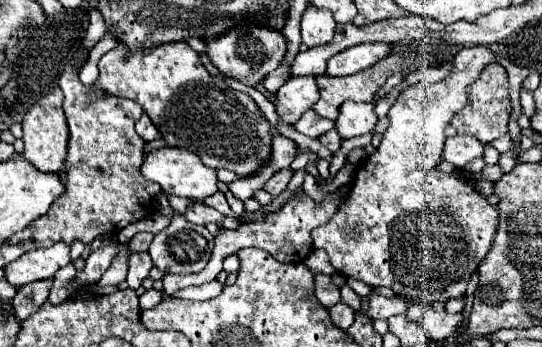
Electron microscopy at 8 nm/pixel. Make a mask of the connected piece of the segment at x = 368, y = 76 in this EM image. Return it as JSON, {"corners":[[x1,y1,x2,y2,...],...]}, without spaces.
{"corners":[[394,46,392,52,390,52,386,58,382,58,382,60,376,62,374,66,364,68,364,70,352,74,352,76,344,76,344,78,318,76,316,82,318,82,318,88,320,88,320,100,316,102,314,110,316,110,320,116,324,116,324,118,336,120,336,118,338,118,338,110,340,110,340,106,342,106,346,100,354,100,354,102,372,102,372,100,374,100,374,94,386,84,386,80,388,80,392,74,400,72,402,76,406,76,406,74,412,72,412,70,408,70,406,64,400,64,400,62,402,62,402,60,400,60,398,46]]}

